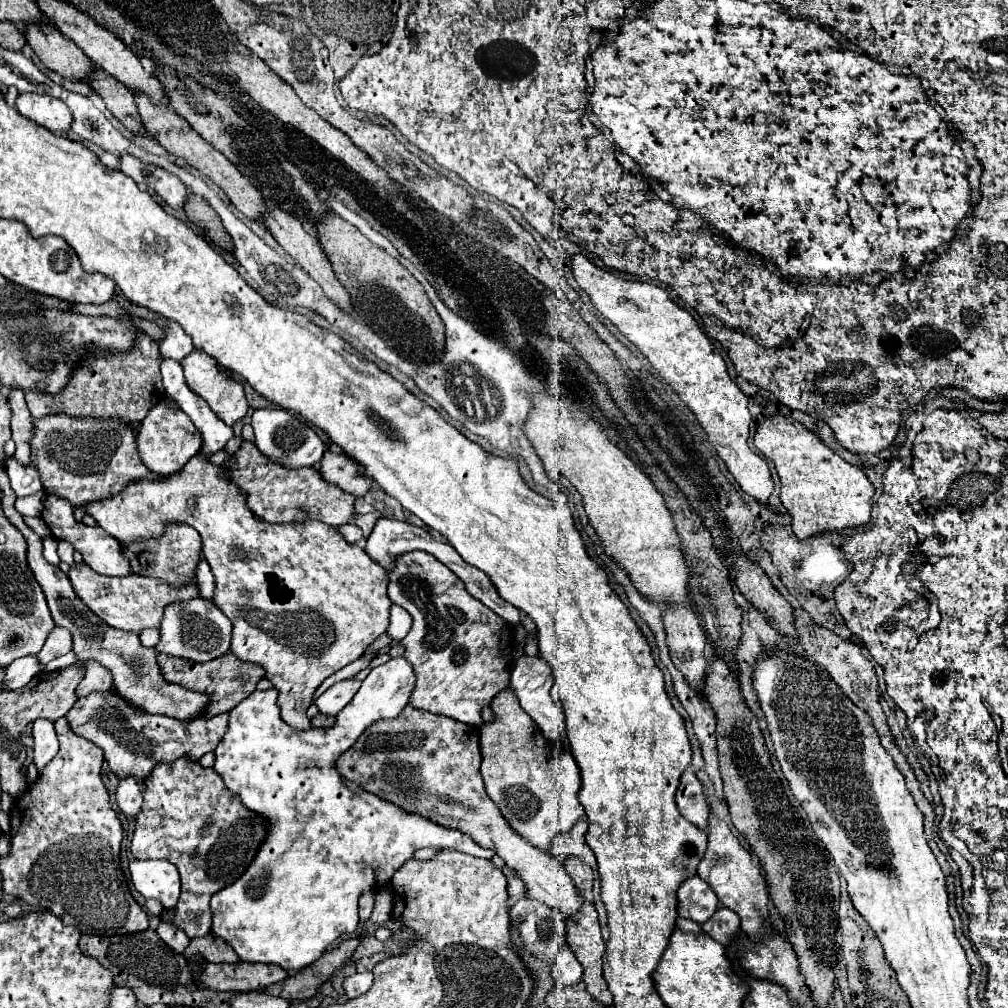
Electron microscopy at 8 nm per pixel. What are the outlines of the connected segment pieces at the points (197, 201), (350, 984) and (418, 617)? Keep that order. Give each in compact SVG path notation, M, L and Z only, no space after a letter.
M190 194L188 200L186 200L186 216L190 222L194 222L202 234L206 238L210 238L216 246L220 246L222 250L226 252L234 252L234 244L232 244L232 238L228 236L228 232L224 230L224 226L220 224L220 218L212 212L212 208L200 198L200 196L194 196Z
M362 972L362 974L354 974L350 978L344 980L344 990L348 998L358 998L362 994L366 994L372 986L372 972Z
M406 552L396 560L392 572L388 572L388 598L392 604L402 606L412 616L412 628L408 636L400 642L406 652L404 658L412 664L416 672L416 688L410 696L410 704L428 710L432 714L442 714L464 724L482 726L480 710L490 704L490 700L510 684L512 668L512 628L490 608L472 598L460 578L428 552Z

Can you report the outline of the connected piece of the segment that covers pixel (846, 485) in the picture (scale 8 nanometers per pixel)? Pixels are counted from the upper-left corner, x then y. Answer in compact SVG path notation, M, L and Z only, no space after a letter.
M772 416L756 428L754 446L774 462L780 476L780 500L792 516L792 530L802 540L820 532L858 528L870 522L874 486L864 472L822 444L818 434L806 430L792 418Z

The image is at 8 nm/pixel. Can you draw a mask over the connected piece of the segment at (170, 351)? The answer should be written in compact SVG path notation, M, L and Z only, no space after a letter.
M170 322L166 338L160 342L160 354L162 354L162 358L174 358L174 360L180 362L192 350L194 350L194 346L192 346L190 336L186 332L182 332L182 328L176 322Z

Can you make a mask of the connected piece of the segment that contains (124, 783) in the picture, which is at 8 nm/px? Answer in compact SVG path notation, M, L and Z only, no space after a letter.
M132 778L120 780L120 784L116 788L116 802L124 816L128 816L128 818L138 816L138 812L142 808L142 792L144 792L144 788L136 780L132 780Z

